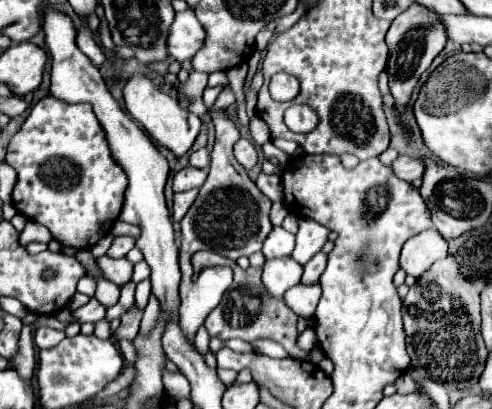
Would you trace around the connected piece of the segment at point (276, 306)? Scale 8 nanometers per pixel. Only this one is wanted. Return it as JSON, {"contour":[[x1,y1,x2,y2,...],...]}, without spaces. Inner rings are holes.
{"contour":[[202,251,202,253,196,253,192,257,195,263,195,268,199,268,202,263,228,263,232,269,234,269,234,281,232,281,232,287,228,289,228,299,224,297,220,301,220,305,212,311,212,315,208,315,204,327,208,329,210,337,218,337,222,335,222,339,232,339,232,337,238,337,238,339,244,339,244,341,252,341,252,339,260,339,260,337,266,337,266,339,274,339,278,341,290,357,296,357,296,359,308,359,310,353,308,351,302,351,298,345,296,345,296,339,298,339,298,329,296,329,296,313,292,313,292,309,288,309,288,305,284,301,276,301,276,297,268,297,268,293,264,293,264,285,262,285,262,269,260,267,248,267,246,271,240,269,236,263,212,253,212,251]]}

